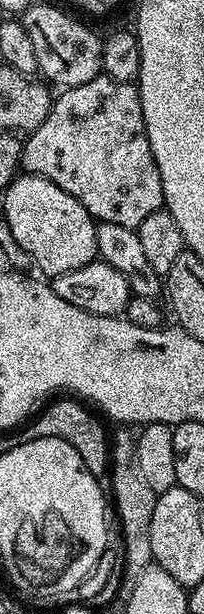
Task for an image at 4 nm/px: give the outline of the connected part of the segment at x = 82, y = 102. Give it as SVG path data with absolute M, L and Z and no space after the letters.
M100 72L95 79L89 80L88 83L81 84L79 87L69 87L62 91L63 94L54 99L51 103L51 111L49 116L45 116L43 123L33 131L26 135L23 143L23 161L22 169L29 174L36 174L45 180L49 180L53 184L57 184L57 188L61 188L65 192L69 192L69 196L73 196L73 200L81 203L96 223L108 222L109 224L121 224L130 230L136 229L141 224L141 220L145 220L145 216L153 216L153 212L164 209L163 189L161 188L161 172L157 172L157 160L153 160L153 152L149 148L149 136L145 128L145 116L141 108L141 100L139 99L139 87L135 82L122 82L121 80L113 80L108 74Z

